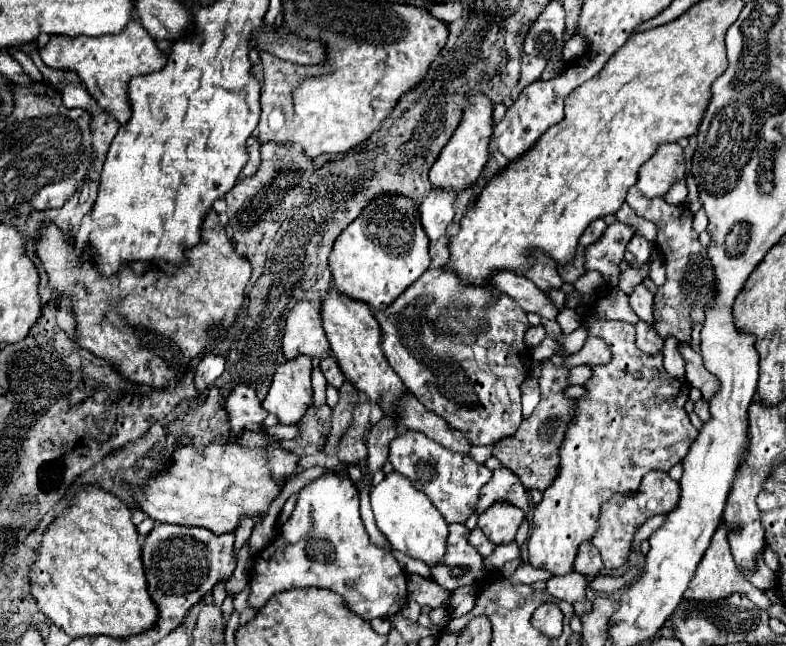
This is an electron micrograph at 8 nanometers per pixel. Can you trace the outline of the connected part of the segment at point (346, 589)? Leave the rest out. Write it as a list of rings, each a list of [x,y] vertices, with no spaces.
[[[346,471],[324,475],[310,485],[306,485],[298,493],[298,501],[294,507],[294,513],[290,519],[280,527],[278,535],[272,539],[268,547],[264,547],[256,557],[250,571],[250,595],[248,595],[248,607],[256,613],[262,611],[266,601],[282,593],[286,589],[294,587],[318,587],[318,589],[330,589],[346,599],[346,605],[356,613],[362,615],[362,619],[370,621],[376,617],[392,617],[402,611],[408,599],[406,591],[406,573],[398,565],[398,561],[392,557],[392,553],[382,551],[370,543],[370,537],[364,529],[362,515],[360,515],[360,493],[348,479]]]

